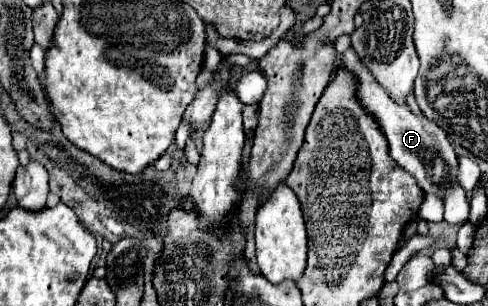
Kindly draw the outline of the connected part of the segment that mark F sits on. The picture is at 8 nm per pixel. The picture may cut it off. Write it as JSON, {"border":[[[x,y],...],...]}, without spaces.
{"border":[[[348,49],[342,57],[342,65],[352,71],[360,85],[358,85],[358,101],[364,105],[364,109],[368,109],[368,113],[372,113],[378,121],[380,127],[384,129],[384,135],[388,139],[388,147],[390,147],[390,157],[404,167],[408,173],[412,173],[418,181],[418,185],[422,187],[424,193],[434,193],[444,201],[444,219],[452,225],[460,225],[464,221],[468,221],[468,213],[470,213],[470,203],[466,197],[466,191],[460,189],[460,183],[456,181],[458,177],[458,157],[448,141],[448,135],[430,119],[414,115],[408,107],[396,105],[390,95],[376,83],[376,79],[362,67],[358,55],[354,53],[354,49]]]}

